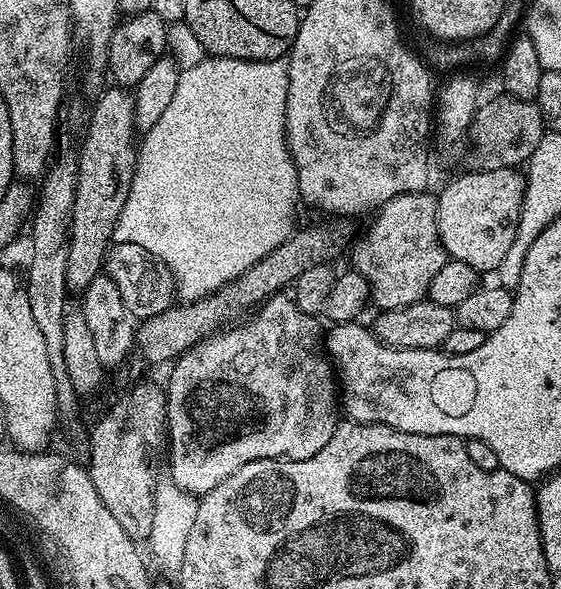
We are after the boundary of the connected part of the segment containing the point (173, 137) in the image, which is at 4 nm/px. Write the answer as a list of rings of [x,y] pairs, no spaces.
[[[226,56],[206,58],[199,66],[191,66],[182,71],[179,86],[175,86],[175,94],[167,110],[163,110],[159,122],[151,126],[151,130],[140,137],[137,149],[137,165],[131,178],[131,190],[127,194],[127,202],[123,202],[123,210],[119,214],[119,222],[113,231],[116,243],[131,242],[143,246],[159,262],[163,262],[171,270],[173,280],[177,283],[177,292],[182,301],[192,302],[204,296],[211,296],[229,281],[239,278],[248,268],[255,266],[271,250],[275,250],[293,235],[293,215],[297,194],[297,171],[295,162],[289,156],[289,147],[285,145],[285,111],[287,110],[287,82],[289,81],[289,65],[284,59],[279,60],[236,60]]]

